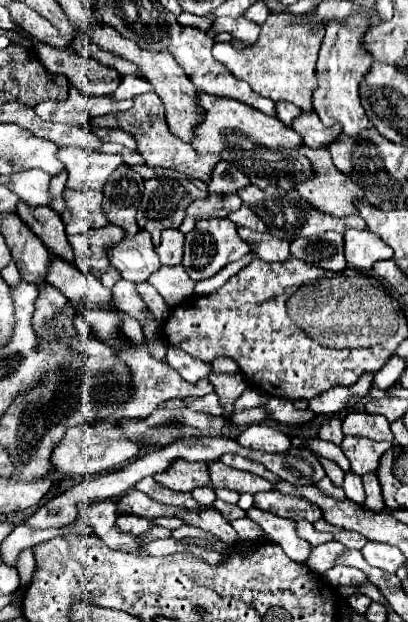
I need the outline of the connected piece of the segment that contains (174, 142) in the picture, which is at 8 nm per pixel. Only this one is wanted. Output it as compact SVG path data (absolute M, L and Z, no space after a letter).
M154 92L144 94L144 96L138 96L138 98L134 100L134 106L132 106L128 112L114 114L114 116L106 116L106 118L92 118L89 123L92 126L124 128L126 132L132 132L132 136L136 136L136 142L138 142L138 152L140 152L140 154L144 156L144 160L146 160L146 166L172 168L172 170L184 172L184 174L188 174L188 176L192 176L192 178L200 178L200 180L204 180L206 184L210 184L210 180L212 180L212 170L214 170L214 166L220 162L220 156L214 156L214 154L200 156L200 154L196 154L190 144L182 142L178 136L174 136L174 134L168 130L168 124L166 124L166 118L164 118L162 100L160 100Z

